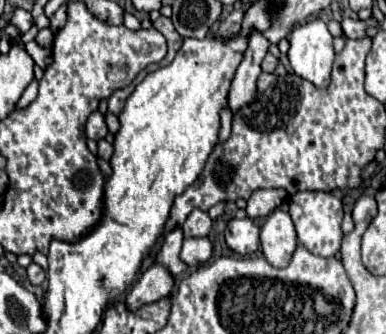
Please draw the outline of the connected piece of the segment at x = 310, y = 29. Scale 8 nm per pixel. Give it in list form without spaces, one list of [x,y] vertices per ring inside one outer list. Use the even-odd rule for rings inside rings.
[[[319,18],[299,24],[291,32],[291,48],[287,52],[293,72],[319,88],[329,86],[333,66],[333,36]]]

